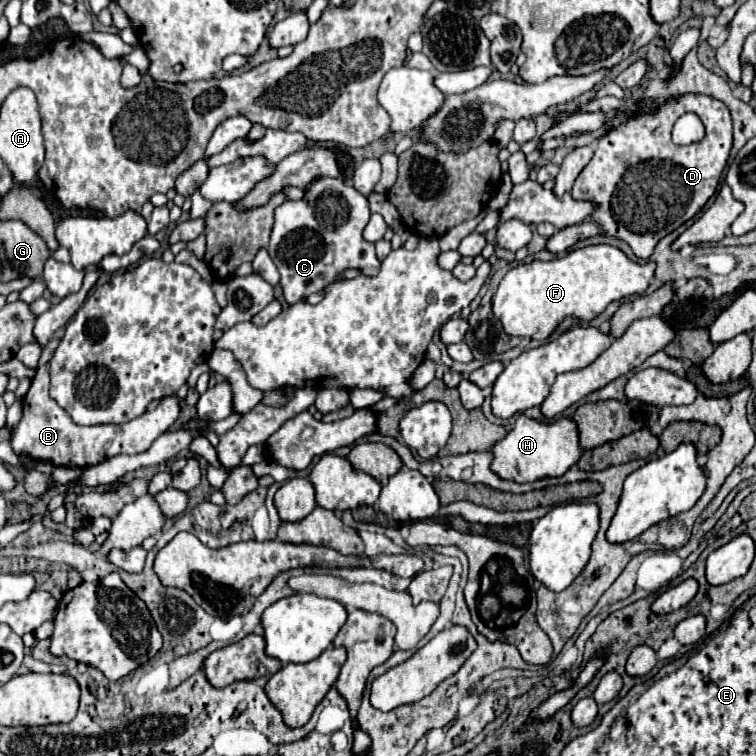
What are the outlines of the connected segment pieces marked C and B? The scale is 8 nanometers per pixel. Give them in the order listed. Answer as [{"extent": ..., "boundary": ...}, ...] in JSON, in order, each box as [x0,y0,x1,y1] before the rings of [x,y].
[{"extent":[267,176,381,304],"boundary":[[[319,176],[307,186],[301,200],[287,200],[275,208],[275,222],[267,250],[279,268],[287,304],[297,304],[305,294],[325,288],[345,268],[359,268],[365,276],[377,274],[381,262],[377,262],[375,246],[361,236],[367,222],[367,198],[343,178]]]},{"extent":[11,364,179,466],"boundary":[[[49,364],[37,366],[31,388],[23,398],[23,418],[17,430],[11,434],[11,446],[15,454],[29,454],[31,458],[49,460],[55,466],[93,466],[105,458],[117,454],[139,454],[145,452],[153,440],[167,432],[179,416],[179,398],[163,398],[155,410],[133,418],[127,424],[97,424],[97,426],[77,426],[71,416],[49,396]]]}]

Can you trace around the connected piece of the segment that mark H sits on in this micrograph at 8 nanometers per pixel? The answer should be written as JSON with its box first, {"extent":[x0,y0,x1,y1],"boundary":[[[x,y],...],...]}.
{"extent":[493,414,581,482],"boundary":[[[521,414],[513,430],[493,446],[493,472],[505,480],[535,482],[545,476],[563,476],[581,458],[577,424],[571,418],[539,422]]]}

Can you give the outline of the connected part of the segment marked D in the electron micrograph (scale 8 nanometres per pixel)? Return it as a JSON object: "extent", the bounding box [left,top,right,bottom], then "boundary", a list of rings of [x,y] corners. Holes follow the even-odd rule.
{"extent":[571,94,733,260],"boundary":[[[683,94],[679,98],[663,102],[653,112],[641,112],[635,118],[629,118],[627,122],[623,122],[617,128],[611,128],[603,138],[599,138],[597,150],[591,162],[583,168],[583,172],[575,180],[571,194],[575,200],[591,200],[599,204],[591,220],[595,220],[601,226],[603,234],[625,240],[635,252],[635,256],[647,260],[661,238],[665,238],[669,232],[673,232],[689,218],[693,218],[715,194],[721,170],[729,158],[731,142],[733,142],[733,120],[727,106],[705,94]],[[685,112],[693,112],[701,118],[701,122],[705,124],[705,138],[689,146],[677,146],[671,140],[671,128],[675,120]]]}

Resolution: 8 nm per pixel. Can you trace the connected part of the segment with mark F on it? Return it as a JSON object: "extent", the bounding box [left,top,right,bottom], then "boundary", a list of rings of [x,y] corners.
{"extent":[493,244,655,340],"boundary":[[[597,244],[597,246],[587,246],[579,250],[567,252],[563,258],[555,258],[551,262],[541,262],[535,260],[531,264],[519,264],[511,268],[505,278],[501,280],[497,292],[493,294],[493,314],[499,318],[503,324],[503,330],[509,336],[527,336],[533,340],[545,340],[557,324],[565,316],[575,316],[579,320],[591,320],[597,314],[601,314],[613,300],[623,300],[629,296],[641,296],[645,294],[651,278],[655,272],[655,264],[637,264],[629,260],[619,248],[609,246],[609,244]]]}

